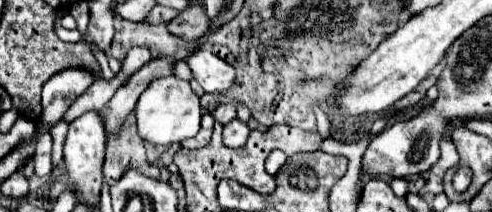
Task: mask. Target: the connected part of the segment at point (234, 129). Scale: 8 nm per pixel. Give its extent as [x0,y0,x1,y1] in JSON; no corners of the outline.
[224,118,250,148]

